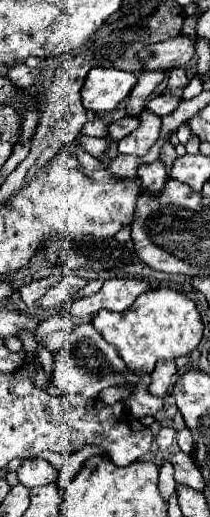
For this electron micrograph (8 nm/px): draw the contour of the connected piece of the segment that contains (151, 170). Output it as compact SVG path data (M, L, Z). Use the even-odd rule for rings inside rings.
M157 160L151 164L141 164L137 170L137 176L141 178L143 186L149 188L151 194L157 194L163 188L163 182L167 178L167 170L165 170L165 164L161 160Z

